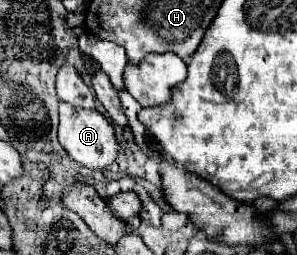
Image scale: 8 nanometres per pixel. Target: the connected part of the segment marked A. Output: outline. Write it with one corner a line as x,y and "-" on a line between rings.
60,101
60,125
58,125
58,141
66,149
66,153
80,165
90,169
106,169
118,157
118,141
114,133
114,125
96,109
76,109
70,103

